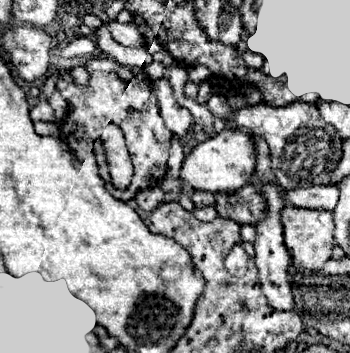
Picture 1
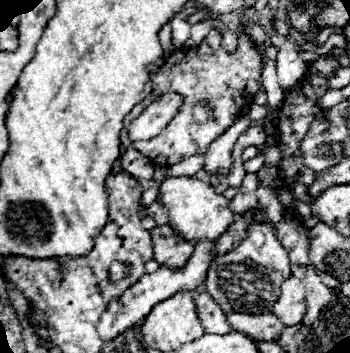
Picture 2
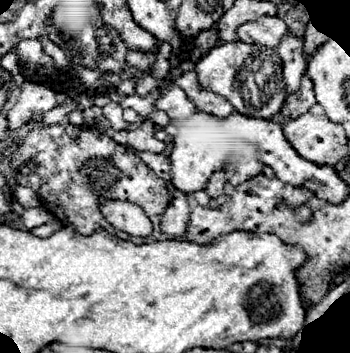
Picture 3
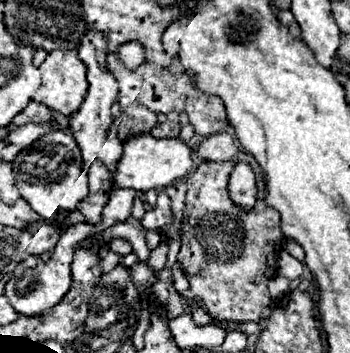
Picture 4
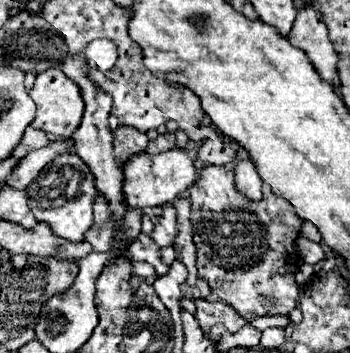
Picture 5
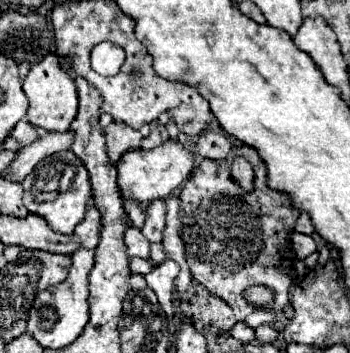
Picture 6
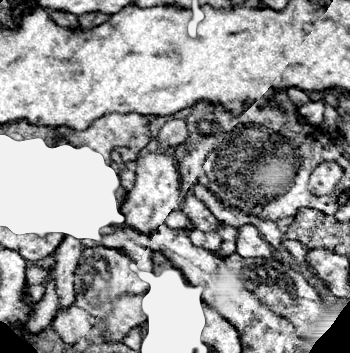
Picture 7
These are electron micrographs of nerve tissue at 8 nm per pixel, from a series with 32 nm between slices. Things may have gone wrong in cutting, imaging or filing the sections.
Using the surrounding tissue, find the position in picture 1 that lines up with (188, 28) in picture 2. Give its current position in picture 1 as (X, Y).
(45, 106)

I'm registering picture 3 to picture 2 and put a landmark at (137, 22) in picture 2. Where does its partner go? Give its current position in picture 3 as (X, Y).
(39, 259)

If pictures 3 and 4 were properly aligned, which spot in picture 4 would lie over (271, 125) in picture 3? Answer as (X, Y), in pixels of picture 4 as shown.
(75, 129)

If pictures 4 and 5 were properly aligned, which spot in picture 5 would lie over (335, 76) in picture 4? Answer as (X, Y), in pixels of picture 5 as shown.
(299, 48)

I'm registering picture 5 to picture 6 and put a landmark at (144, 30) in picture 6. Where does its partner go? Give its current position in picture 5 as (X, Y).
(137, 26)

